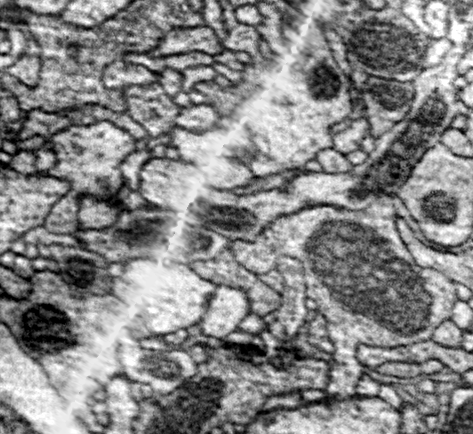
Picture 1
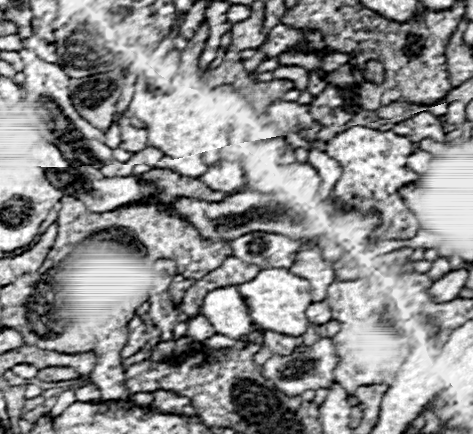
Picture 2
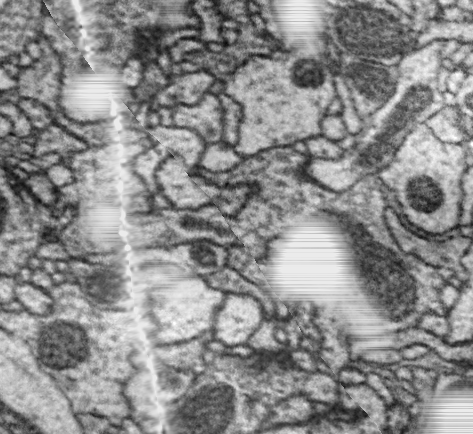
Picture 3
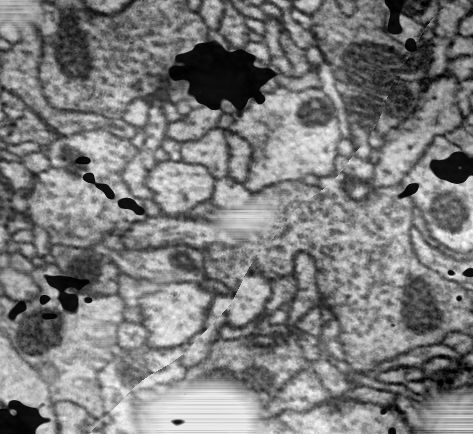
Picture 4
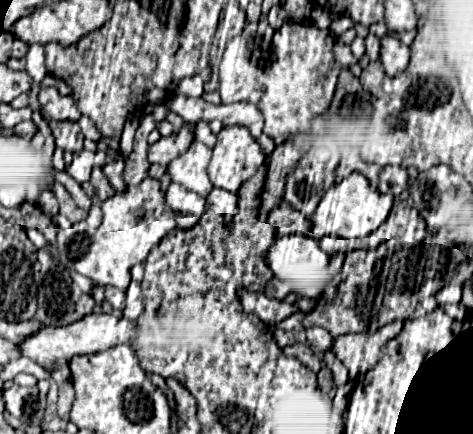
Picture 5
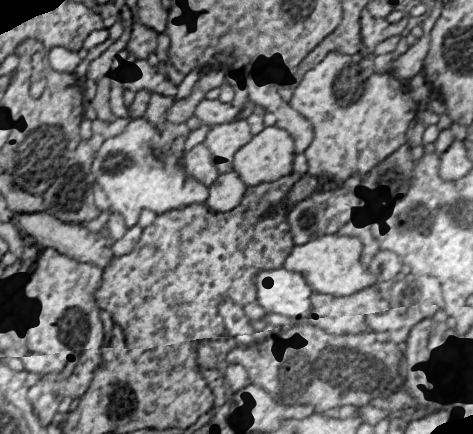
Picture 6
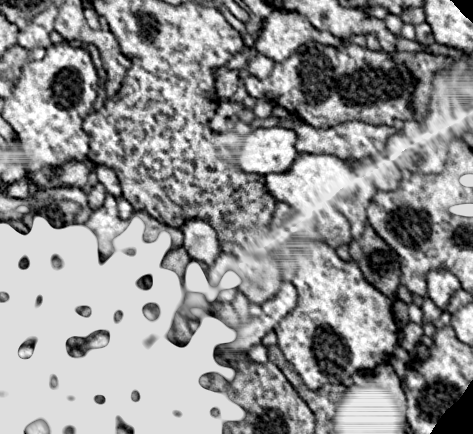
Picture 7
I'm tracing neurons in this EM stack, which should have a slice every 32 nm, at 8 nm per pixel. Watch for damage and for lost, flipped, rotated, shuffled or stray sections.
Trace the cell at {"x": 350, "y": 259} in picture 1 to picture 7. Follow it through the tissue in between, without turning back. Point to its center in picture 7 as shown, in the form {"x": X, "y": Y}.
{"x": 153, "y": 133}

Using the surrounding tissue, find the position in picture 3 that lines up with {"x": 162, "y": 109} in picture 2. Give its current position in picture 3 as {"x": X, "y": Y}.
{"x": 303, "y": 97}

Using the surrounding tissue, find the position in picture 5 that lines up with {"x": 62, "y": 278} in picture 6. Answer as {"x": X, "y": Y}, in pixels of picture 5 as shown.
{"x": 100, "y": 373}

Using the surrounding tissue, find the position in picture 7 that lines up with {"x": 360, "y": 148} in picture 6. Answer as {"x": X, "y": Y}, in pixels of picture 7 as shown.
{"x": 348, "y": 291}

